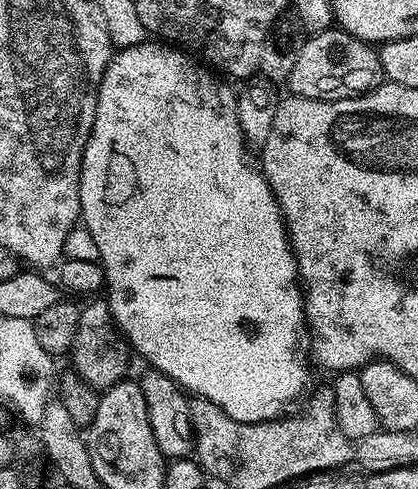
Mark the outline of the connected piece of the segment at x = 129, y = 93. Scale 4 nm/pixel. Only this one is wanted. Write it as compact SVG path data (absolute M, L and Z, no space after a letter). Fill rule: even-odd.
M133 42L122 52L121 49L114 51L113 59L106 66L97 91L93 128L81 159L81 220L99 248L98 261L105 270L104 291L109 292L107 303L110 314L132 351L136 355L138 352L149 363L146 365L150 369L167 374L167 378L174 380L186 393L210 400L214 404L212 407L224 412L230 420L262 424L264 420L284 417L292 409L289 407L293 400L299 399L309 384L309 368L301 353L301 339L307 336L305 297L299 283L293 245L285 230L285 217L265 180L265 173L258 170L245 153L247 145L239 126L234 89L220 84L208 67L202 66L180 47L165 42L141 43L145 42Z

